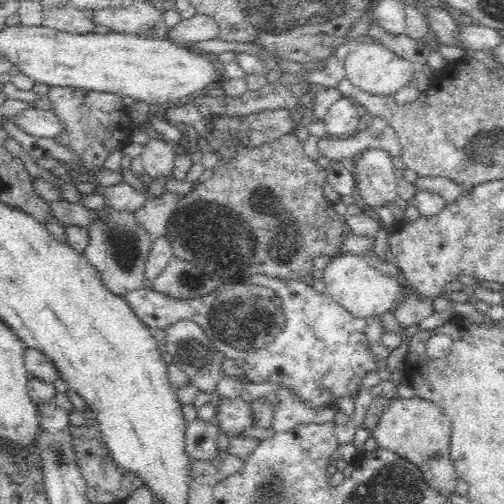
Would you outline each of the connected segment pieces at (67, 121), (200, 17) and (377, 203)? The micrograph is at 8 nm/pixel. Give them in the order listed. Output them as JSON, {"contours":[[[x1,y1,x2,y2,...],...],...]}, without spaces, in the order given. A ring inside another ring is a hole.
{"contours":[[[51,87,46,95,51,102,50,110,63,126,55,142,70,148,86,172,98,172,110,152,122,150,131,142,135,127,120,95,68,87]],[[198,13,190,19,182,19,174,28,168,29,168,38,176,44,195,44,202,40,218,39,218,23,214,18]],[[368,149,350,162,355,190,368,209,379,210,399,198,395,164,389,152]]]}

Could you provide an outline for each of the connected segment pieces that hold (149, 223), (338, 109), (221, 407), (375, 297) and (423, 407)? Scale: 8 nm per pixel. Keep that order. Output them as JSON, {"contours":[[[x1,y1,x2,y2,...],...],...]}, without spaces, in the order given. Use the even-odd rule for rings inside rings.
{"contours":[[[166,190,160,195,160,198,147,199,146,203,134,212,138,226,142,226,146,230,153,242,156,241,156,238,167,235,168,221,172,218,181,198,180,195]],[[341,97,335,101,323,116,325,131,330,138,346,137,358,132,360,117,354,101]],[[240,397,216,398,217,409,214,422,218,430,228,436,239,436,246,428,254,427,254,411,252,405]],[[344,253,332,258,324,269,321,282,326,285,324,294,337,300,340,306,356,318,378,317,380,314,393,312,405,293,399,278,387,276,370,266,370,261,364,255]],[[394,396,378,419,373,437,380,449,399,454,422,471,427,486,442,497,455,494,457,470,450,456,451,424,449,418,434,403,414,397]]]}

